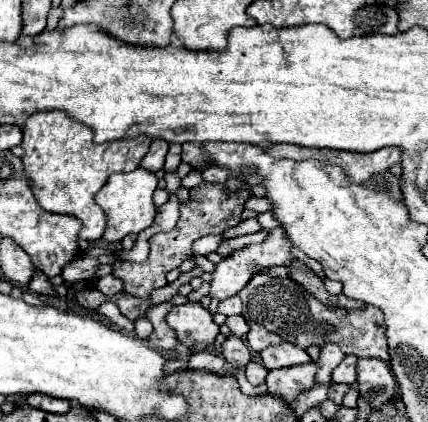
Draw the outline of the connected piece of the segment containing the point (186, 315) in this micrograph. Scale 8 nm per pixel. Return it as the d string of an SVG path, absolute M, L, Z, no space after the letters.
M186 302L168 312L168 324L178 332L178 340L186 346L212 344L218 336L218 324L200 302Z

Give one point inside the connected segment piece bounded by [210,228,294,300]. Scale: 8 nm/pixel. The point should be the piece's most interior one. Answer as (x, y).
(230, 276)

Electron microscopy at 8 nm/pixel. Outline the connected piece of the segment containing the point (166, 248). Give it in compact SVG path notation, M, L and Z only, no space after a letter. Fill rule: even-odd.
M202 182L196 188L190 190L190 200L180 204L180 220L172 228L172 232L162 232L154 234L150 238L150 256L146 262L136 264L136 262L126 262L118 260L114 262L114 276L124 282L124 292L138 296L138 298L148 298L152 290L162 288L168 284L166 274L174 268L178 268L182 262L192 258L192 242L196 238L202 238L206 234L222 234L226 228L232 228L240 222L240 214L244 210L246 200L252 196L250 190L228 190L226 184L210 184Z

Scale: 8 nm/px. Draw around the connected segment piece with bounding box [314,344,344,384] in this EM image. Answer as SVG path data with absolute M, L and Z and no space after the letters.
M324 344L322 346L322 352L320 352L320 358L316 360L316 364L318 364L318 372L316 372L316 384L328 384L332 378L330 378L330 374L332 374L332 370L334 370L334 366L340 362L344 358L344 352L338 348L338 346L334 346L334 344Z

